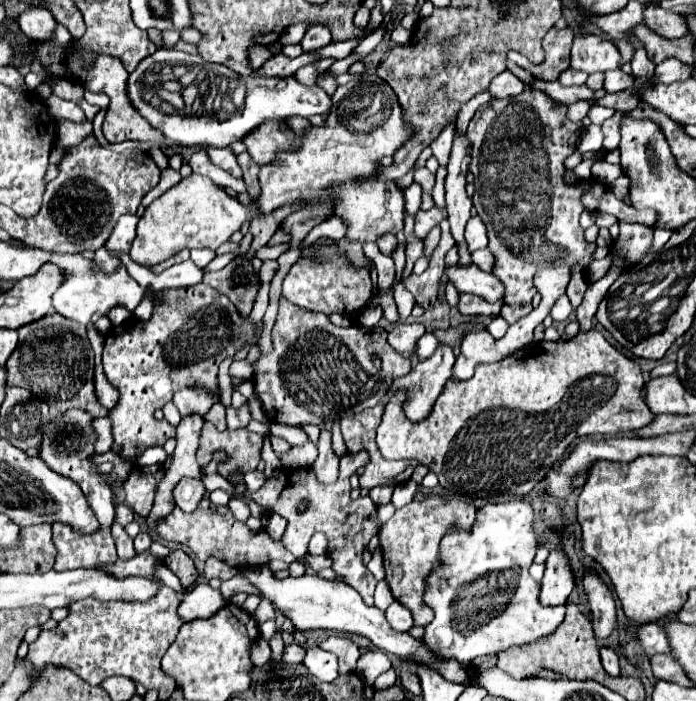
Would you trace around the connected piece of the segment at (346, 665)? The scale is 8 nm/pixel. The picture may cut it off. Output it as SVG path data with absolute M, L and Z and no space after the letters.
M331 635L325 641L321 641L319 647L335 653L339 657L339 673L341 675L347 675L347 673L355 671L355 643L351 639Z

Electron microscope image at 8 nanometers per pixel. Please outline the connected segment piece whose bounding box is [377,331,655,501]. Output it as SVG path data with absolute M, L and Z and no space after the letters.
M589 331L589 333L577 333L573 339L569 341L533 341L527 347L519 349L515 355L509 355L497 363L491 365L477 365L475 367L475 375L469 381L457 381L457 379L449 379L445 383L445 389L441 391L441 395L437 397L431 413L419 421L419 423L411 423L405 413L403 413L403 405L407 401L407 389L399 389L389 403L385 405L383 411L383 419L379 423L377 429L377 445L379 451L385 459L417 459L423 465L429 465L429 469L439 477L439 485L443 489L447 489L449 493L453 493L455 497L469 497L469 499L503 499L503 497L525 497L541 479L543 475L553 467L553 463L563 455L565 447L569 443L573 443L577 437L589 437L589 435L617 435L617 433L625 433L625 431L635 431L641 427L647 427L651 423L651 419L655 419L655 415L649 415L649 407L643 403L643 375L639 365L625 357L623 353L619 353L599 331Z

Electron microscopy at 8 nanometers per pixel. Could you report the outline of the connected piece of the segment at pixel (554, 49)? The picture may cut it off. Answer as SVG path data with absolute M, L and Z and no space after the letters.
M573 27L571 29L551 29L545 35L545 63L543 65L533 65L521 55L513 55L515 63L525 67L535 79L541 81L557 81L559 73L569 67L569 49L573 41Z

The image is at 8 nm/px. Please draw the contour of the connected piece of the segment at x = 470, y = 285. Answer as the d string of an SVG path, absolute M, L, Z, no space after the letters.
M469 265L469 267L451 267L447 271L449 281L455 283L455 287L463 293L473 293L479 295L485 301L503 301L505 291L503 291L503 283L499 283L499 279L493 273L485 273L481 271L477 265Z

